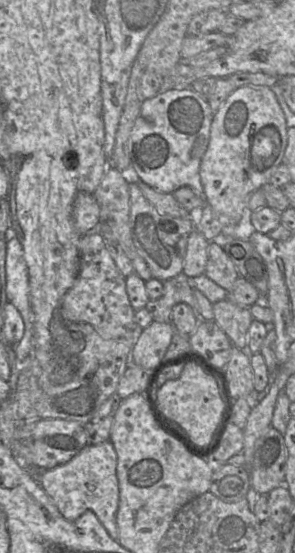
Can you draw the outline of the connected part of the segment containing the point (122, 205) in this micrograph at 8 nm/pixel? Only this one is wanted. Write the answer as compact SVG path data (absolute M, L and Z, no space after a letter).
M108 166L103 180L100 182L94 195L100 206L100 220L94 232L99 232L102 235L111 256L114 256L117 246L122 246L123 251L133 263L135 273L138 274L145 281L152 279L153 275L149 266L139 255L132 240L130 228L129 183L123 177L122 172L114 167L109 168Z

